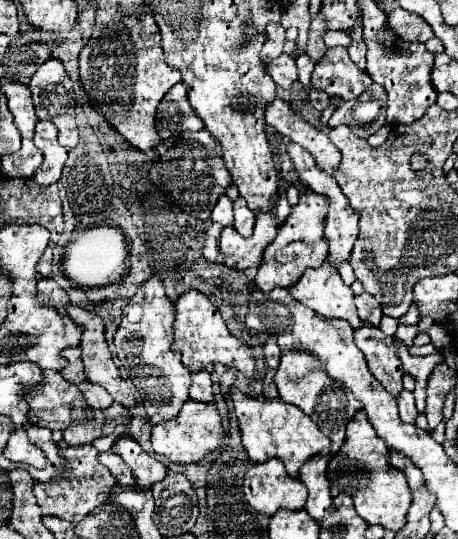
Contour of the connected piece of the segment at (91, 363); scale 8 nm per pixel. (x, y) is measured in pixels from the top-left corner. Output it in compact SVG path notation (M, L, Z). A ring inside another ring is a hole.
M68 304L66 312L84 330L82 340L80 340L80 348L82 348L86 378L92 384L100 384L102 388L106 388L114 400L118 400L126 406L132 406L134 402L130 402L130 404L126 402L128 390L126 390L124 378L120 376L120 370L116 368L112 354L108 350L108 344L104 340L102 318L96 312L84 310L84 308L74 306L74 304Z

